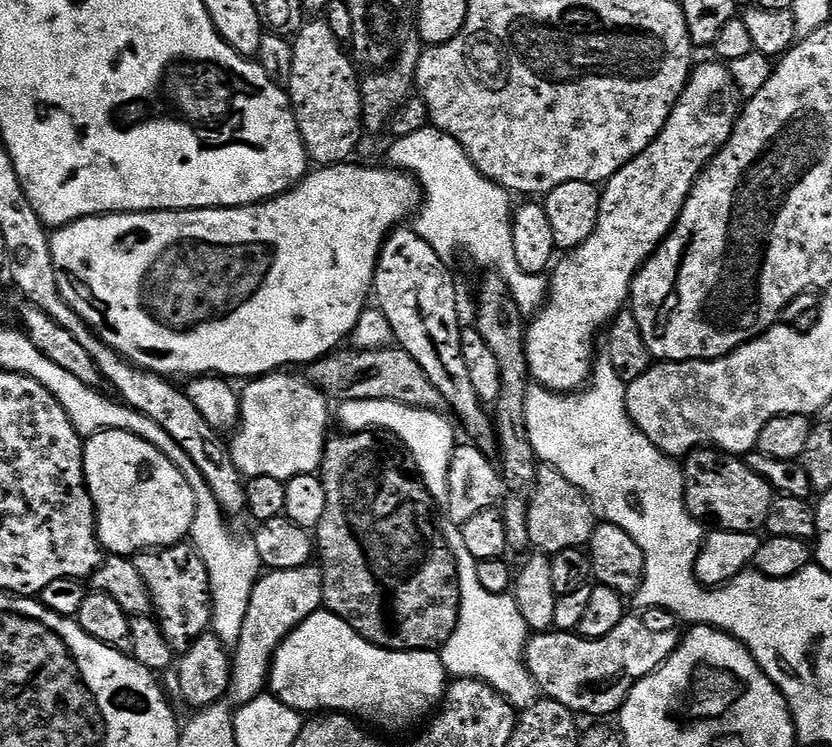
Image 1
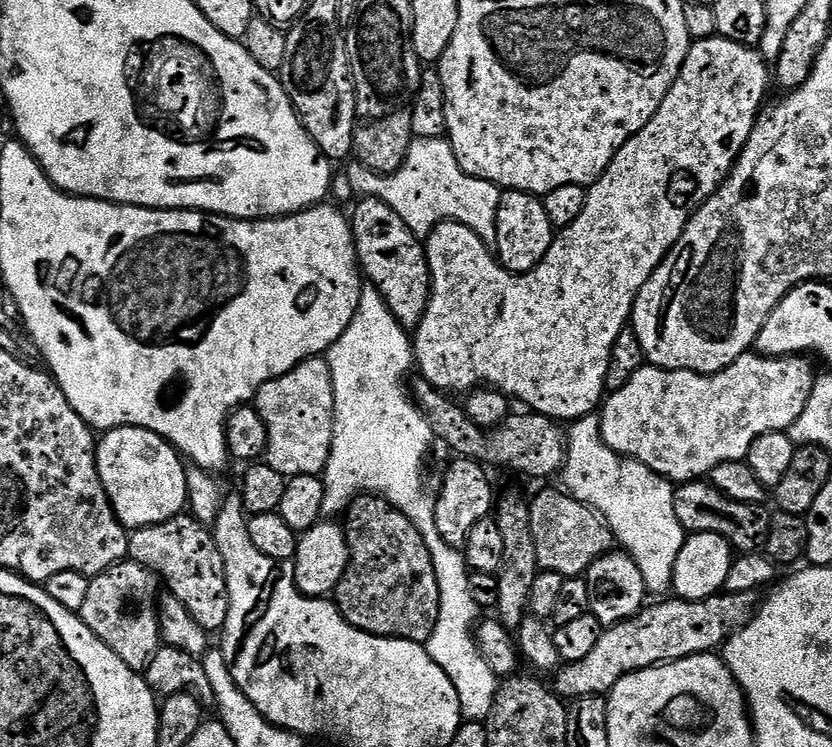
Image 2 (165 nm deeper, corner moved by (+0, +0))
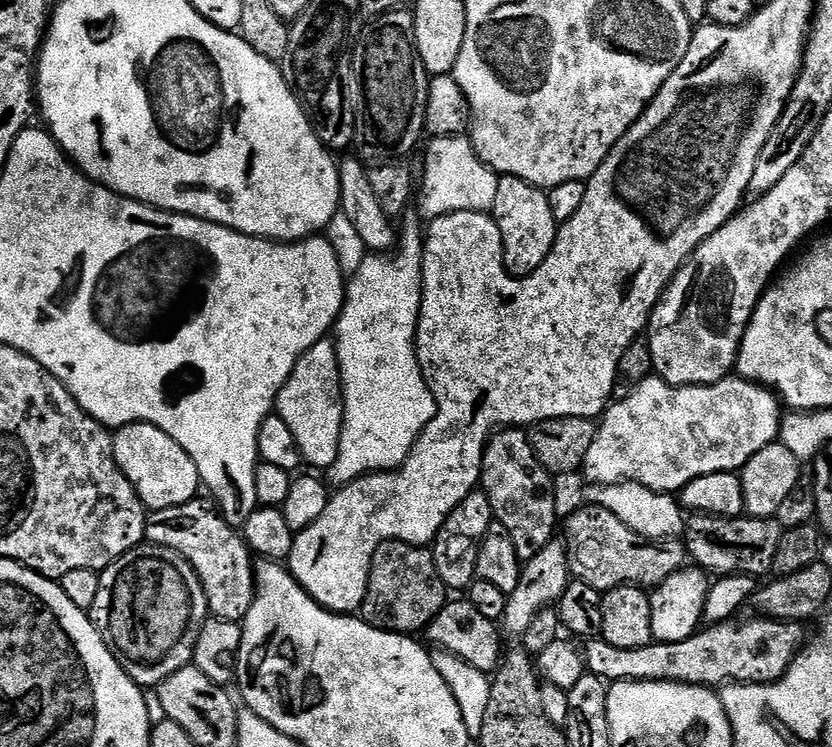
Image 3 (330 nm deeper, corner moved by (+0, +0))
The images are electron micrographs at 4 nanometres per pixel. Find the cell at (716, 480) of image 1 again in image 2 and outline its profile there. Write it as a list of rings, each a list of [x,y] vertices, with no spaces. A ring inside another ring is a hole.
[[[688,482],[679,489],[676,512],[685,529],[693,533],[709,532],[722,535],[740,554],[756,554],[767,545],[774,529],[769,509],[763,504],[743,504],[723,496],[708,482]],[[684,488],[684,489],[683,489]]]

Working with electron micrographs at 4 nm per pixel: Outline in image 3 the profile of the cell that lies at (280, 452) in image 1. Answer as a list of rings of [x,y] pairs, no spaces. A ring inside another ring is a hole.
[[[325,338],[294,366],[292,377],[276,395],[275,411],[290,426],[303,463],[313,464],[316,470],[327,470],[338,455],[339,436],[342,434],[344,416],[344,389],[341,388],[339,358],[335,343]]]

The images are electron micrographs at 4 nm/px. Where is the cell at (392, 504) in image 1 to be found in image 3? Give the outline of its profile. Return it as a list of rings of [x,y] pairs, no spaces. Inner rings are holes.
[[[388,540],[376,548],[370,566],[368,593],[359,615],[370,626],[387,632],[420,634],[446,603],[446,589],[431,551],[419,544]]]

